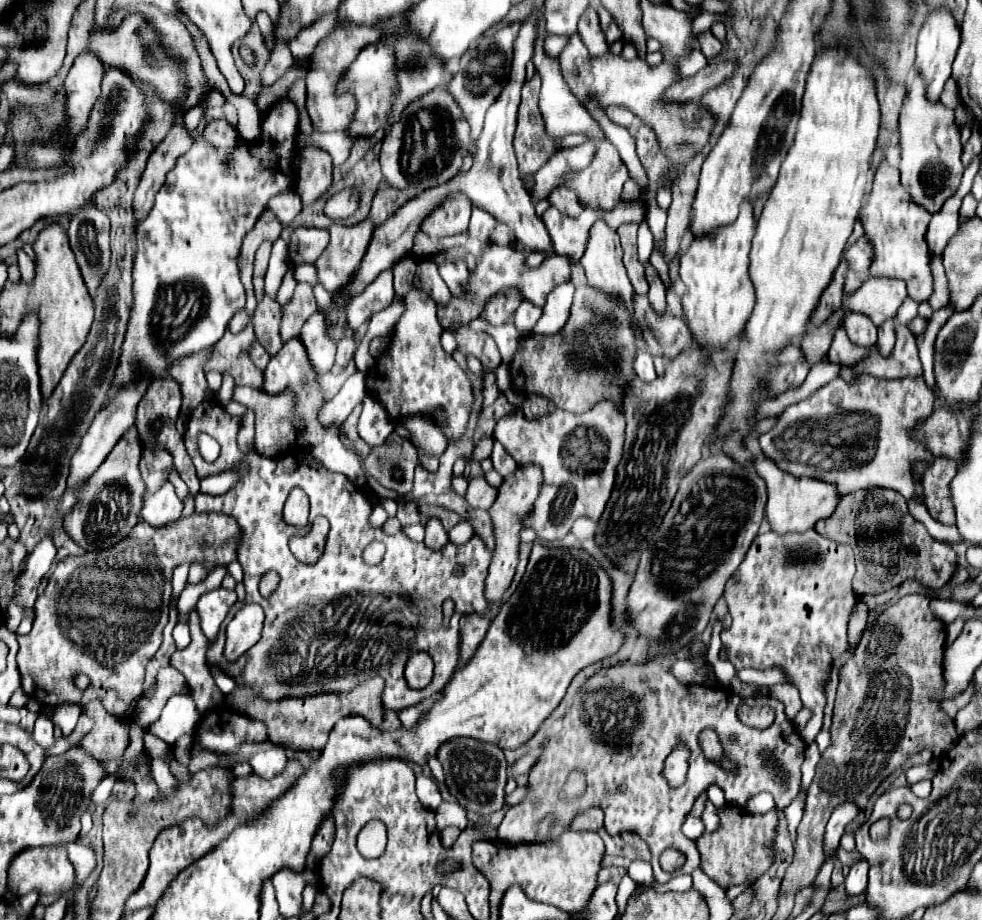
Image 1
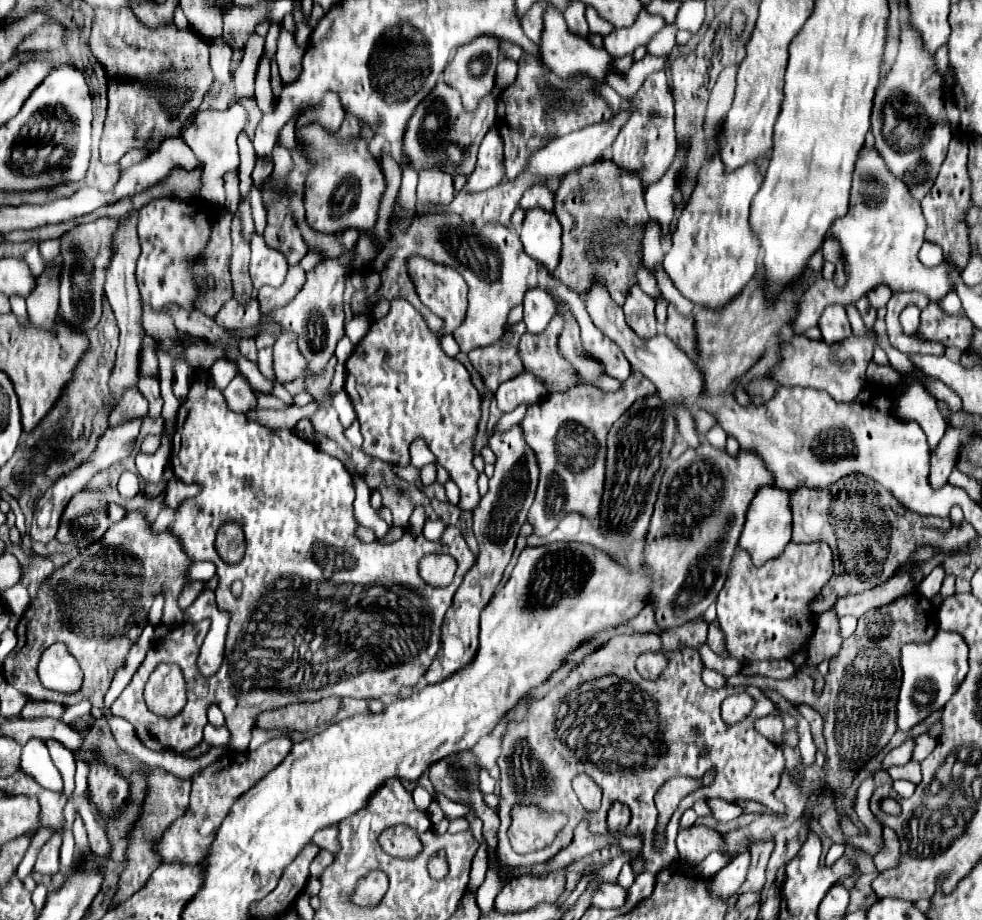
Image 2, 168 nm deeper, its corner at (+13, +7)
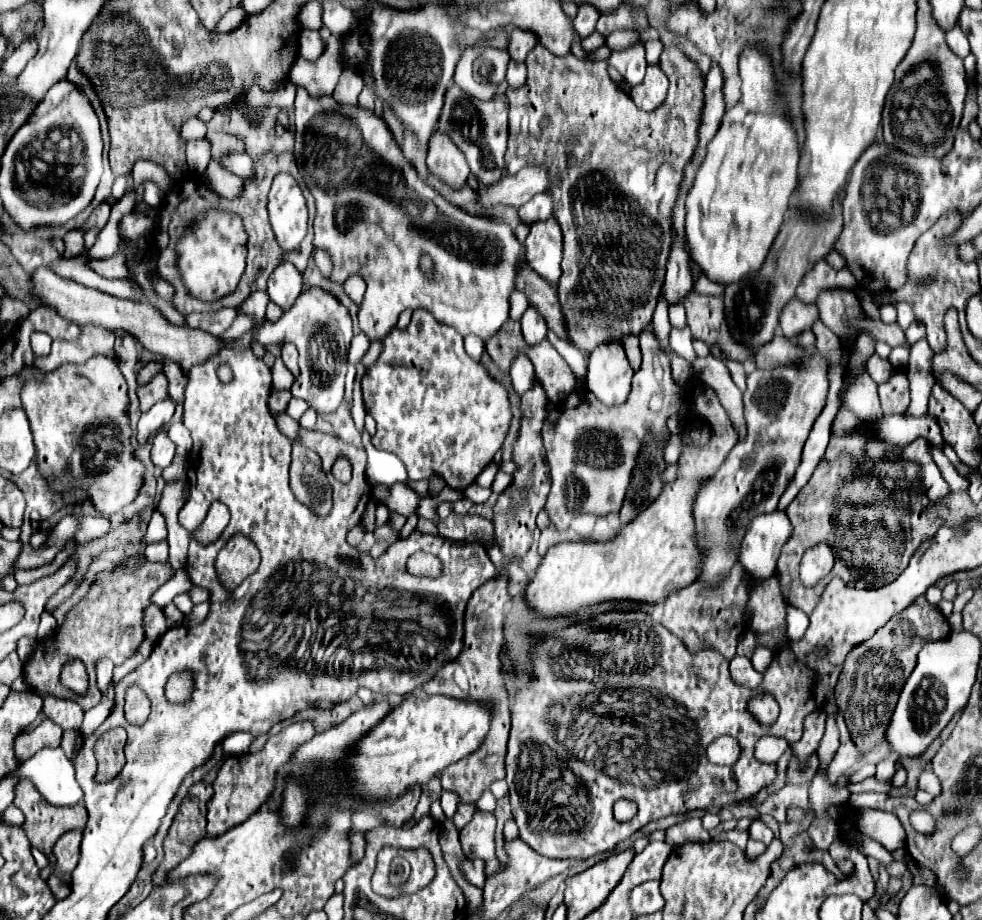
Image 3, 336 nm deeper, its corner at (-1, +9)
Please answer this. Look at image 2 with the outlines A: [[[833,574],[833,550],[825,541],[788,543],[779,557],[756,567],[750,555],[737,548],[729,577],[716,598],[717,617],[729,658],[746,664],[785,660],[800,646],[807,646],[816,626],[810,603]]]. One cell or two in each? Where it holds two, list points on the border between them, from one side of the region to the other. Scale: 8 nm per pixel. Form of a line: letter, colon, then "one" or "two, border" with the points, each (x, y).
A: one

